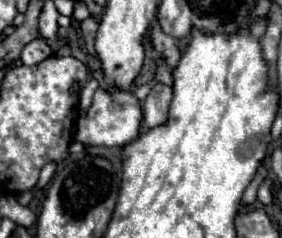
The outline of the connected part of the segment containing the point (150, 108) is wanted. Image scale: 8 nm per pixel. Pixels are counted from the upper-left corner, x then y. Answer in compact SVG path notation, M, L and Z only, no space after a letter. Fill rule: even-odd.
M156 84L144 100L144 122L148 128L156 128L168 122L168 110L172 102L172 88Z

